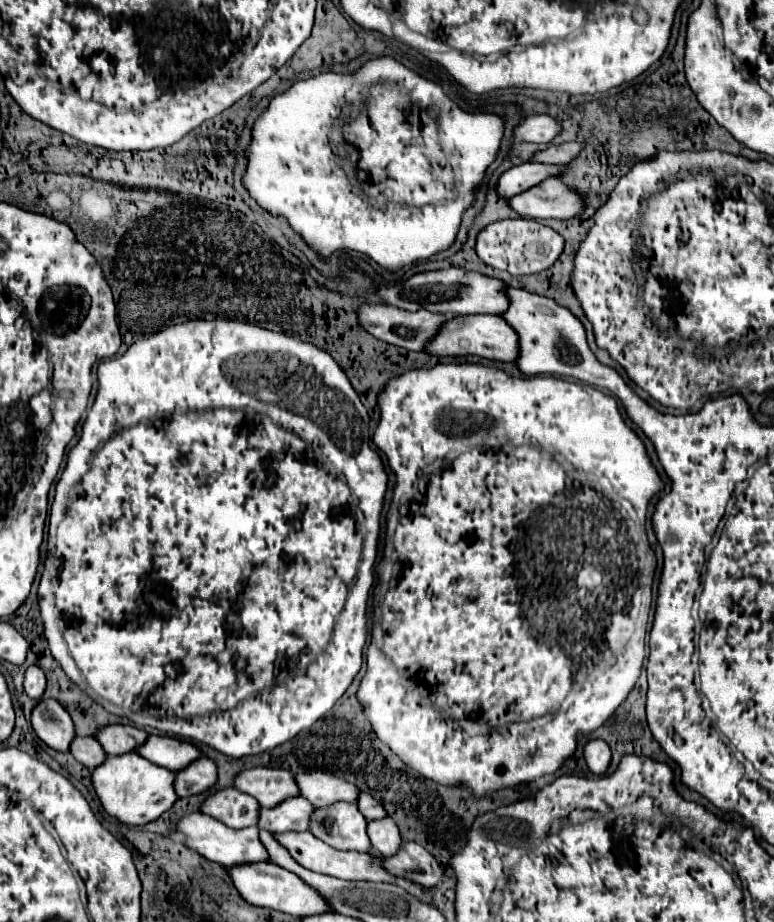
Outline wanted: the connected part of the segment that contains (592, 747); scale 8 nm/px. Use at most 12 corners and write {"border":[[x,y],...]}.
{"border":[[602,739],[584,743],[584,759],[592,773],[602,775],[612,759]]}

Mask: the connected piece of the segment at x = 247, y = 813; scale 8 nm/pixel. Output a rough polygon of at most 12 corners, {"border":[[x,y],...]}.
{"border":[[234,787],[212,793],[202,805],[228,827],[258,823],[258,801]]}

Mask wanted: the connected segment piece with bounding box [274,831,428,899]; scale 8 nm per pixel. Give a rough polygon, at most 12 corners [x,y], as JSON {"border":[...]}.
{"border":[[310,831],[274,833],[292,859],[310,871],[352,881],[402,885],[366,853],[338,851]]}

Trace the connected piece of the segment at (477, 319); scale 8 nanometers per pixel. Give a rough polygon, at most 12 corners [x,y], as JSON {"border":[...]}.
{"border":[[452,315],[428,355],[512,361],[518,337],[498,315]]}

